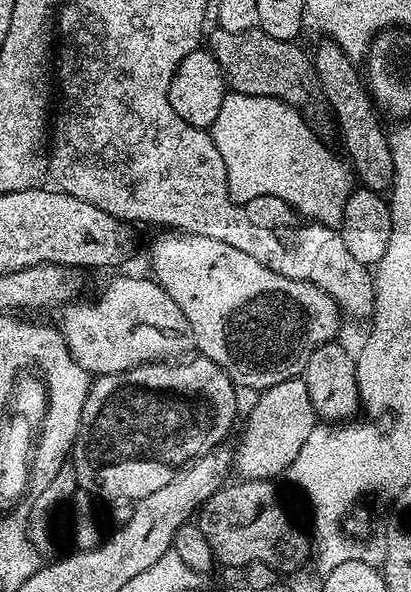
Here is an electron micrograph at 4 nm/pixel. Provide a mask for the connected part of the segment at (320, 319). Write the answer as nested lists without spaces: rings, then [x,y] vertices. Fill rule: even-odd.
[[[166,232],[150,246],[152,277],[176,300],[180,312],[188,320],[194,333],[193,345],[198,346],[201,357],[212,360],[243,391],[261,392],[284,380],[299,377],[308,364],[308,356],[326,342],[339,336],[338,325],[344,322],[338,306],[318,286],[300,279],[289,279],[277,274],[252,256],[224,244],[224,240],[212,240],[212,236],[200,236],[185,232]]]

